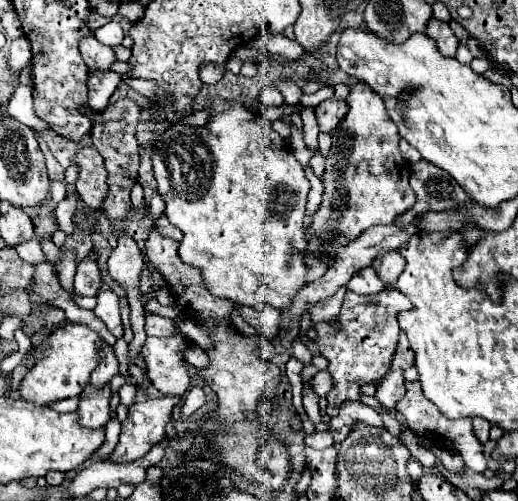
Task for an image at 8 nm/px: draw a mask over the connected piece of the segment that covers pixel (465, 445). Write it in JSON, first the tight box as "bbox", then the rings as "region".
{"bbox":[397,381,487,473],"region":[[[415,381],[415,383],[405,383],[405,397],[397,403],[397,411],[401,411],[401,415],[407,419],[407,425],[415,431],[417,437],[423,437],[423,441],[429,441],[429,443],[435,443],[439,447],[445,447],[449,451],[457,451],[469,469],[473,471],[479,471],[479,473],[485,473],[487,471],[487,459],[483,455],[483,445],[477,441],[477,437],[473,435],[473,429],[471,429],[471,419],[447,419],[439,413],[439,409],[421,393],[421,383]]]}

